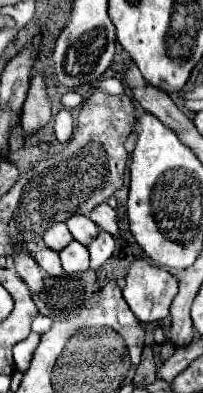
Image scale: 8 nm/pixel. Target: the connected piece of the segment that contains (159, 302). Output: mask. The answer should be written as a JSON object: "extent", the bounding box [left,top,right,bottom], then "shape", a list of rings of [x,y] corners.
{"extent":[123,260,177,324],"shape":[[[135,260],[129,266],[123,298],[141,324],[165,320],[175,296],[177,280],[165,268],[153,266],[147,260]]]}

